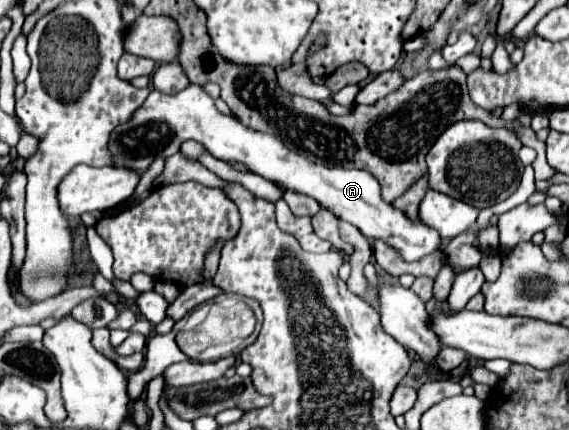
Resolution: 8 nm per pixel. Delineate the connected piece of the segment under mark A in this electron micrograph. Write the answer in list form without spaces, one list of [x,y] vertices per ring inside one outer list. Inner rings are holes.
[[[187,85],[175,95],[151,91],[141,109],[133,113],[127,125],[117,125],[109,139],[109,151],[113,151],[113,167],[139,169],[139,173],[147,171],[157,157],[179,153],[183,141],[199,141],[213,157],[221,161],[245,163],[253,173],[275,181],[285,189],[317,199],[319,205],[331,211],[337,219],[353,223],[369,239],[383,241],[407,263],[421,261],[423,257],[441,251],[443,247],[443,239],[435,229],[429,229],[419,219],[411,221],[401,209],[387,205],[379,195],[377,179],[367,171],[325,167],[307,161],[305,157],[287,149],[279,139],[253,131],[241,125],[237,119],[219,113],[213,105],[213,99],[201,89],[201,85]]]

